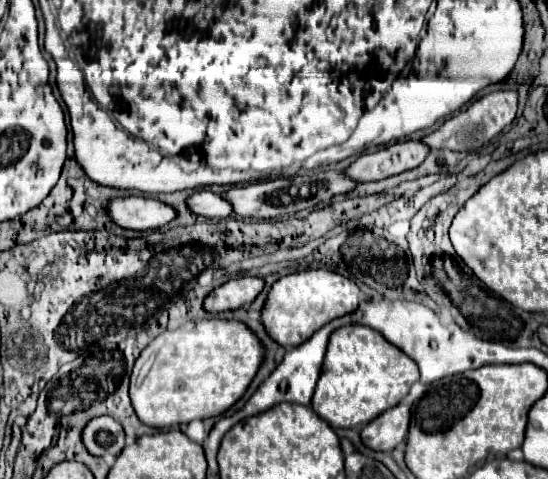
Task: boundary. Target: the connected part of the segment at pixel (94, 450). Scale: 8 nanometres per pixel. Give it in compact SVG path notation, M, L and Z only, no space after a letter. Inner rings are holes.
M98 417L84 427L84 445L92 455L118 455L124 449L124 429L112 417Z

